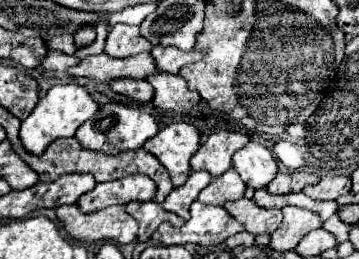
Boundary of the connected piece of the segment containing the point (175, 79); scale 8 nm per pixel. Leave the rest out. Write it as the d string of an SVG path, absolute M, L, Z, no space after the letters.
M157 73L149 75L147 81L155 89L153 103L165 111L183 111L195 107L201 97L197 91L191 91L187 87L187 81L181 75L171 75L171 73Z

